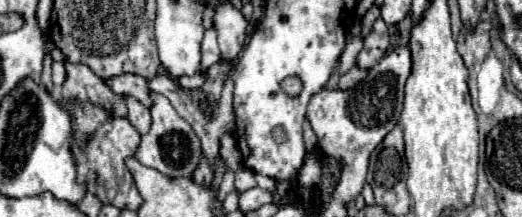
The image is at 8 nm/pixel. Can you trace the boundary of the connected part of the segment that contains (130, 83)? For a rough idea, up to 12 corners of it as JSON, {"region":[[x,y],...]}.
{"region":[[138,74],[112,76],[106,84],[118,96],[134,96],[152,106],[146,78]]}

